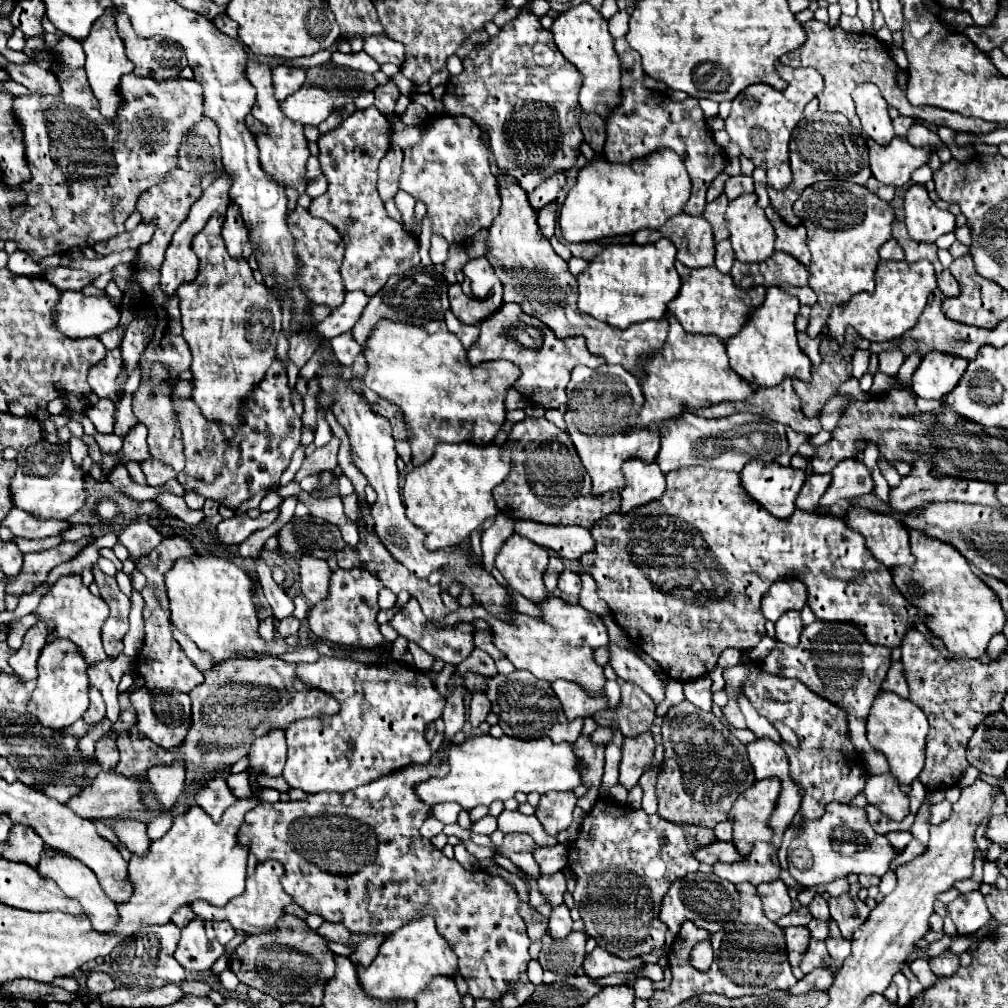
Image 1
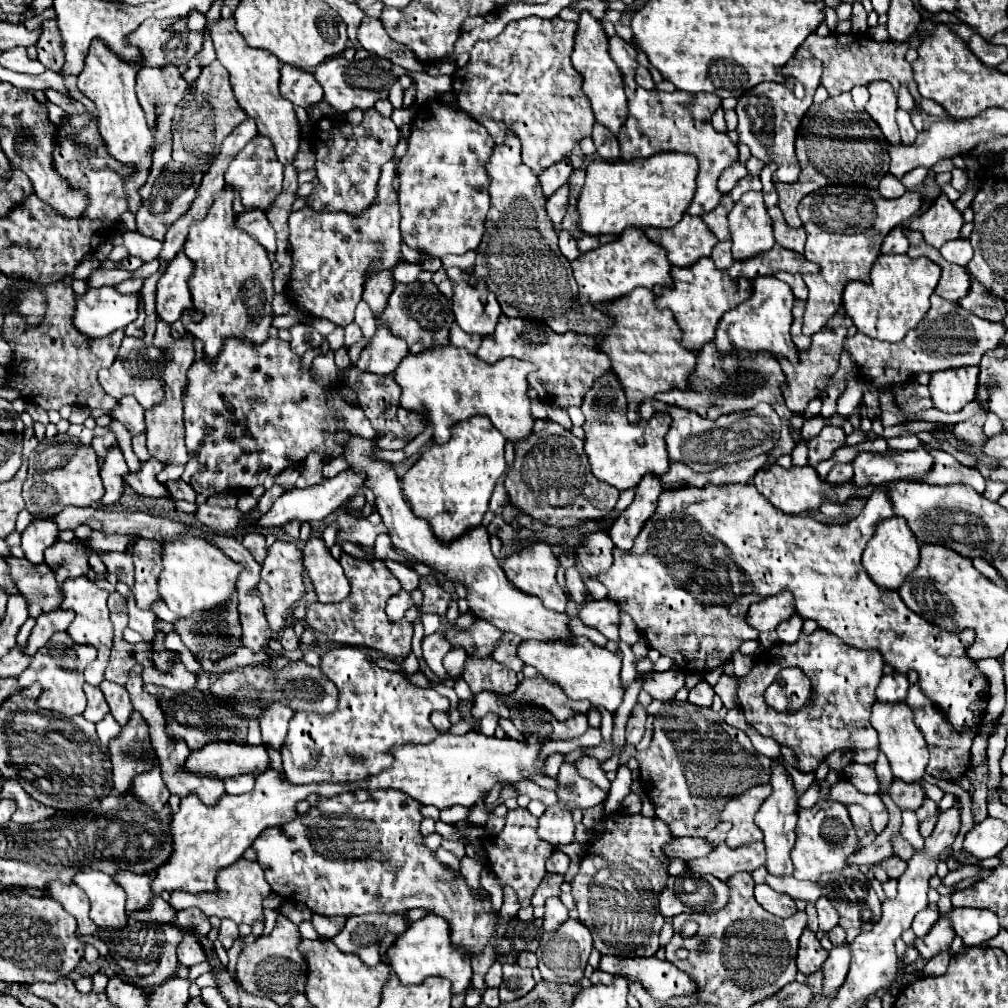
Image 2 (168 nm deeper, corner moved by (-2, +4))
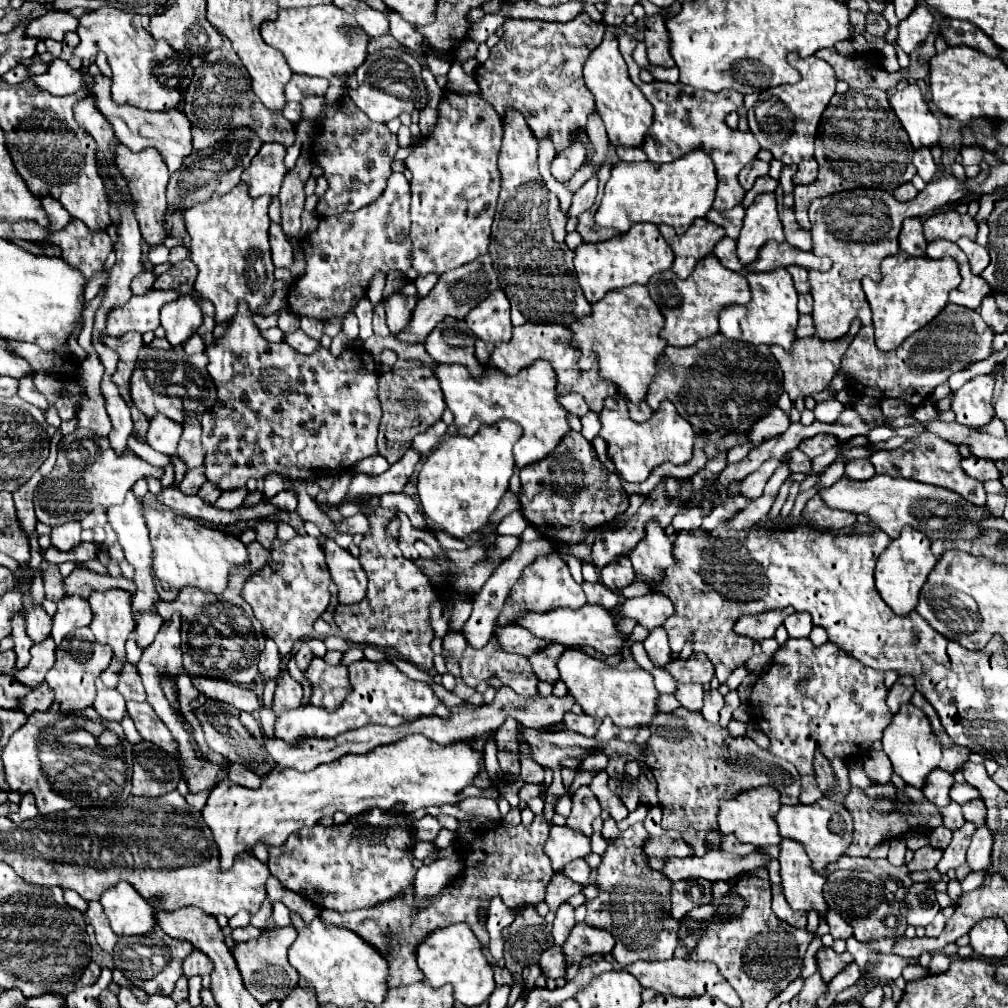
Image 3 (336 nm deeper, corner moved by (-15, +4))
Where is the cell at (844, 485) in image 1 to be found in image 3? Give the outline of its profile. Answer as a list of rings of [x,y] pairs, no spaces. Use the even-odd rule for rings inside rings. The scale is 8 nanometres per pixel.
[[[924,431],[919,436],[909,439],[901,448],[889,450],[889,452],[875,452],[871,456],[871,462],[877,470],[877,474],[891,474],[901,478],[919,480],[923,484],[933,484],[947,488],[951,492],[957,492],[959,496],[965,496],[965,500],[971,500],[971,504],[985,504],[985,490],[983,484],[975,478],[969,478],[961,468],[961,452],[955,444],[937,438],[935,434]]]

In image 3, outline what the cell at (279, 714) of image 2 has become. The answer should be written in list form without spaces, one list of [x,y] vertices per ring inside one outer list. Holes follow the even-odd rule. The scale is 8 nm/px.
[[[281,670],[281,676],[277,680],[275,688],[275,700],[273,700],[273,712],[281,714],[291,708],[299,708],[303,698],[303,688],[299,682],[295,682],[287,670]]]

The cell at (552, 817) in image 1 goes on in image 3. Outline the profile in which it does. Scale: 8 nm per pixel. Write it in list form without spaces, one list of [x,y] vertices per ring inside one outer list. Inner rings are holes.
[[[553,826],[545,842],[545,854],[551,858],[551,868],[555,872],[563,872],[565,864],[575,858],[585,858],[589,852],[589,838],[567,826]]]

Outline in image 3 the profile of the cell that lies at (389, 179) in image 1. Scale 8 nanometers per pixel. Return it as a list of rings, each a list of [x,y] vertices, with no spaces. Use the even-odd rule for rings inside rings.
[[[393,172],[387,188],[377,202],[355,212],[327,216],[319,220],[319,228],[305,238],[305,274],[289,288],[289,310],[297,316],[317,320],[345,318],[355,310],[357,302],[377,270],[405,272],[411,268],[409,238],[409,182],[401,172]]]

